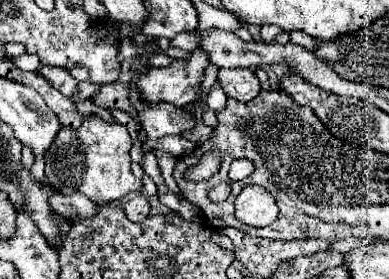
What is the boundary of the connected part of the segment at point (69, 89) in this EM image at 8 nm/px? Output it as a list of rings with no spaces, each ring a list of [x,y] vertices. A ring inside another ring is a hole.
[[[39,66],[39,70],[61,94],[65,94],[69,100],[73,100],[73,96],[79,92],[79,82],[71,76],[71,70],[67,68],[59,68],[59,66]]]

